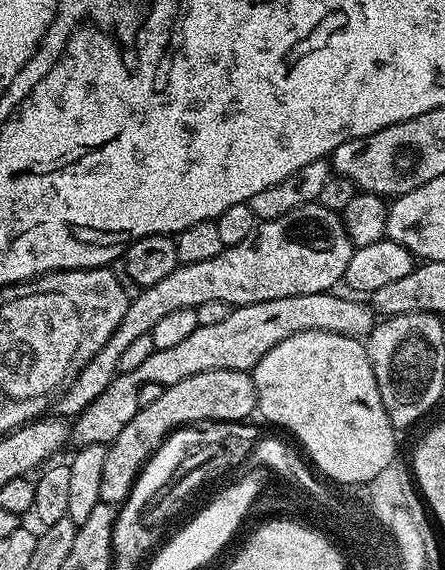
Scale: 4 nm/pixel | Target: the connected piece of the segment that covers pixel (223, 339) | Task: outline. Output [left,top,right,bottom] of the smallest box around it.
[70,292,374,447]

